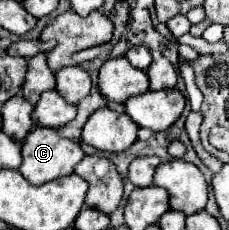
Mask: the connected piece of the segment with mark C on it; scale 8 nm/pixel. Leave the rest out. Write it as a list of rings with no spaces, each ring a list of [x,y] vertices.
[[[36,126],[22,142],[20,172],[30,184],[44,184],[74,172],[74,166],[84,158],[76,140],[62,138],[52,128]]]

